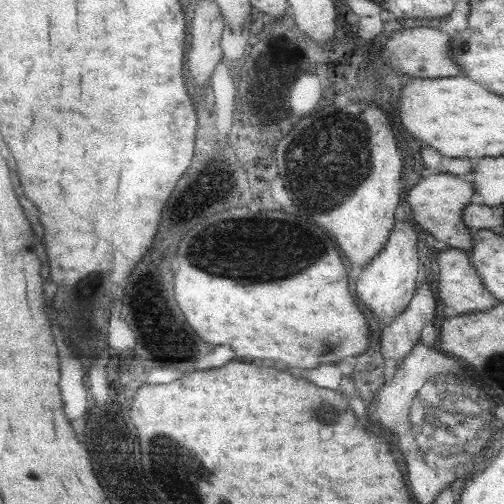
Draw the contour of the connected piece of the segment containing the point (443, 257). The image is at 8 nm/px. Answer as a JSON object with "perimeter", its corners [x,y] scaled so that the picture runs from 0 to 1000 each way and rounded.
{"perimeter":[[[879,490],[865,496],[857,520],[859,528],[853,534],[863,538],[863,548],[869,550],[869,591],[883,601],[893,619],[964,619],[976,607],[992,603],[992,597],[972,581],[972,575],[952,556],[948,538],[933,520],[931,500],[917,494]]]}

